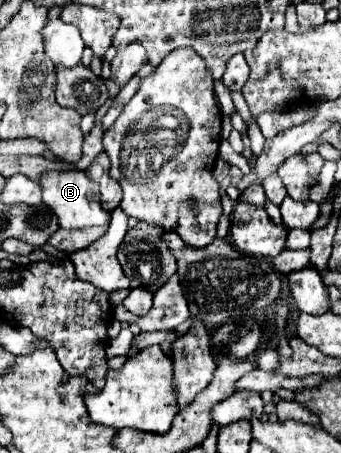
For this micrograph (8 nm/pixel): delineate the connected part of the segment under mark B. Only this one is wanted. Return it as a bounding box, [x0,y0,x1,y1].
[39,170,109,228]

